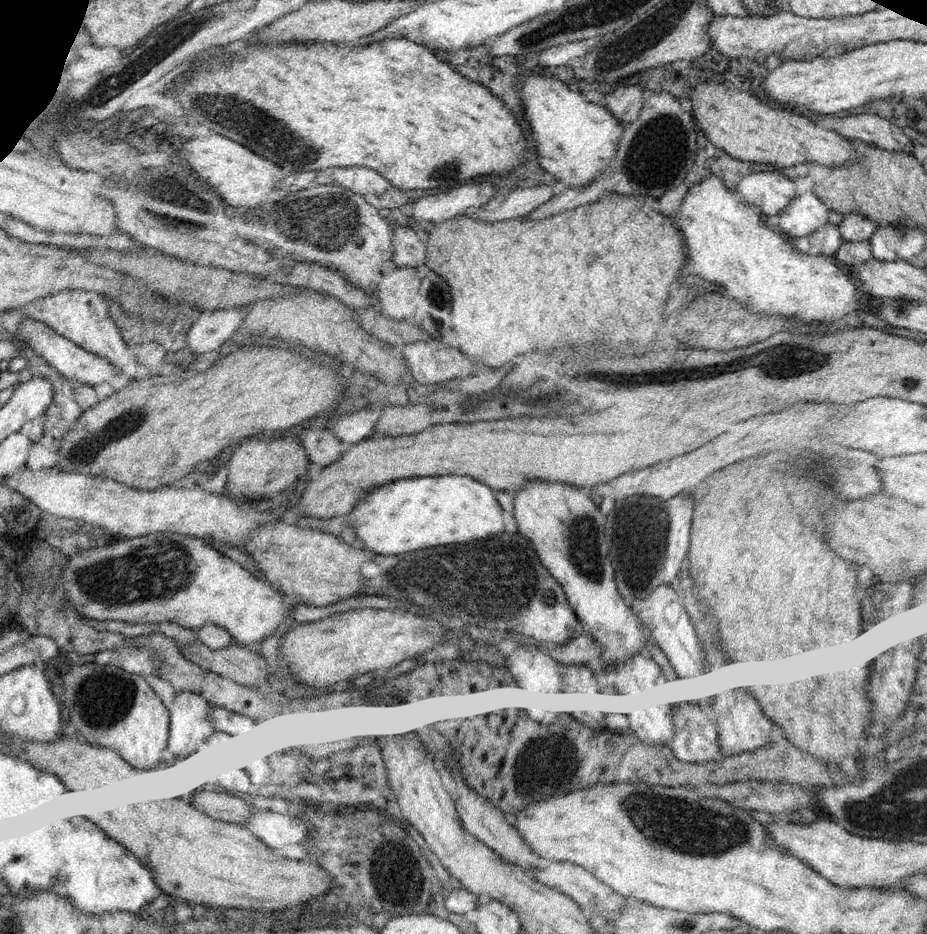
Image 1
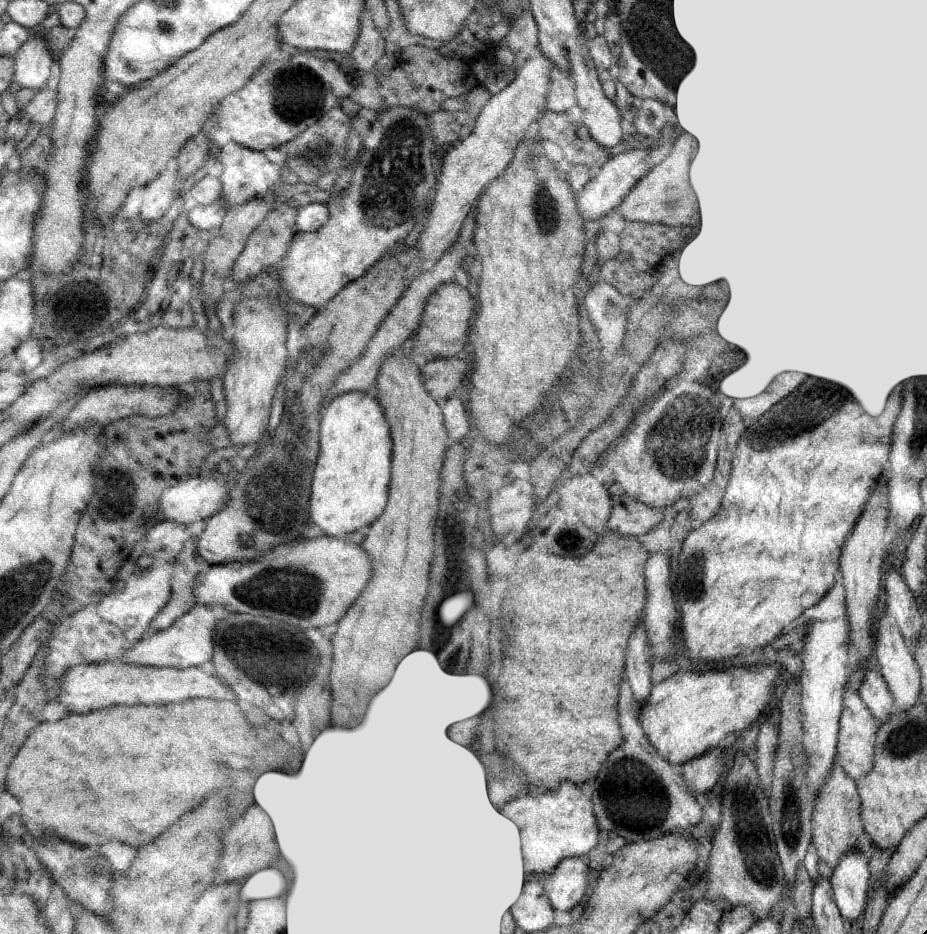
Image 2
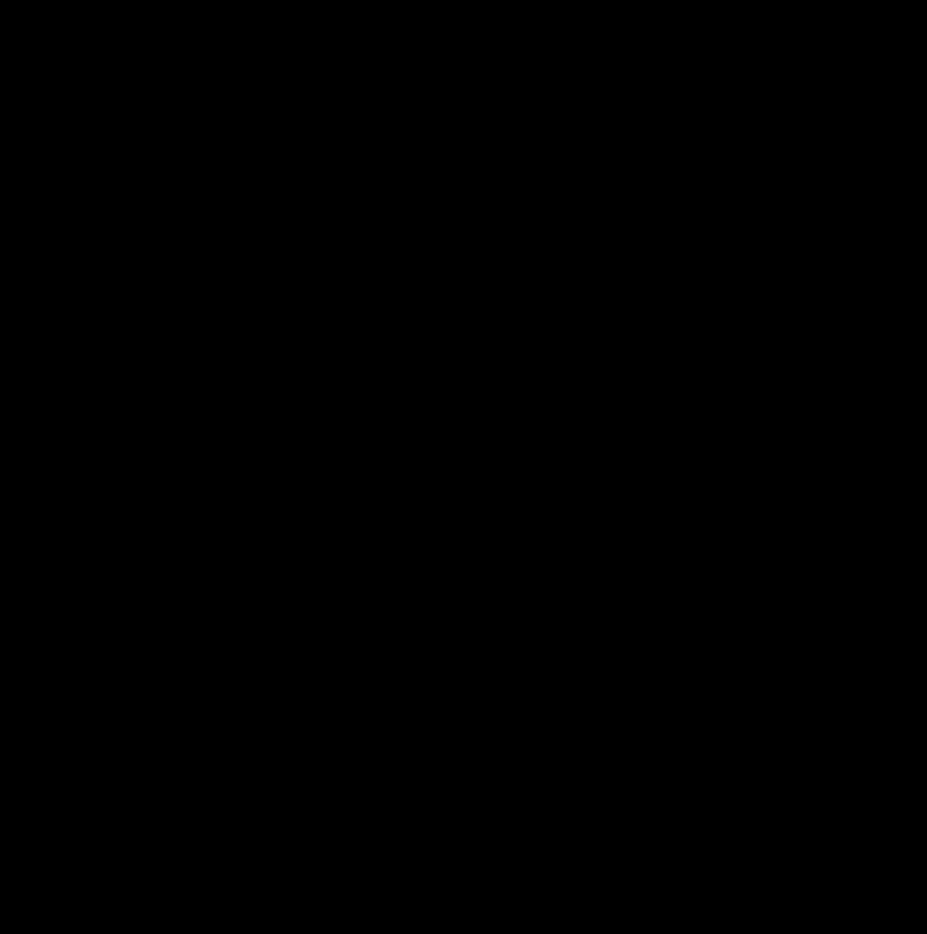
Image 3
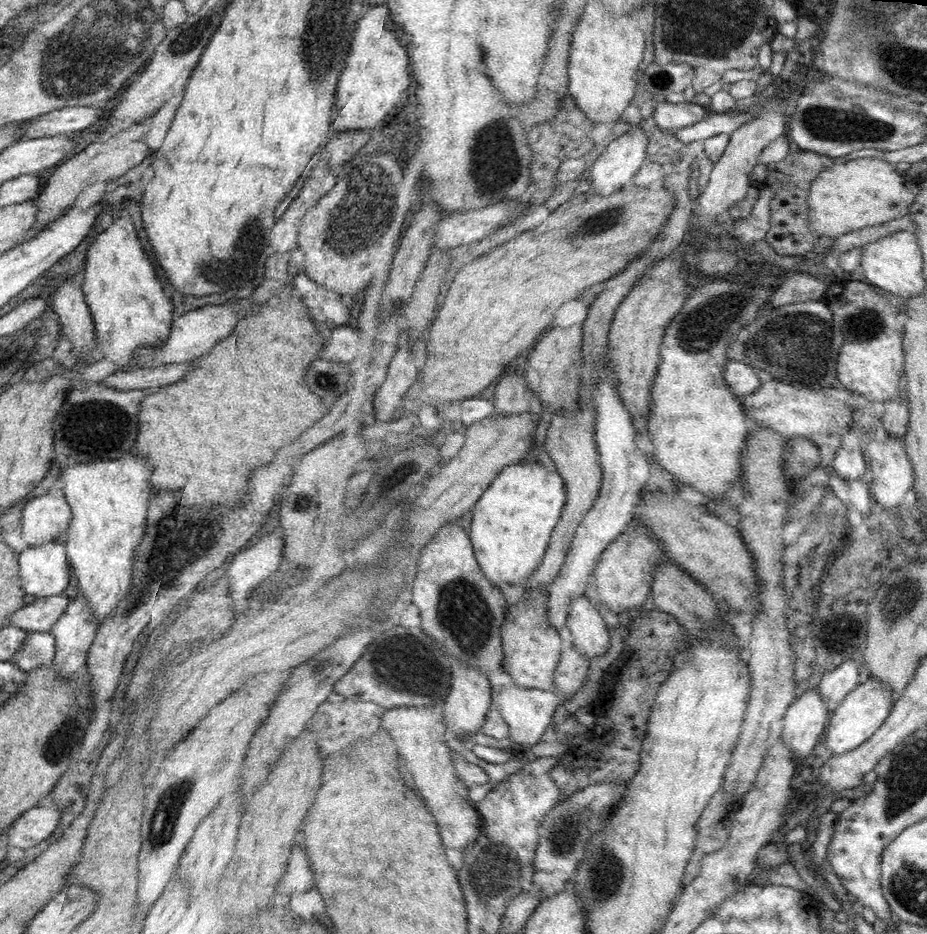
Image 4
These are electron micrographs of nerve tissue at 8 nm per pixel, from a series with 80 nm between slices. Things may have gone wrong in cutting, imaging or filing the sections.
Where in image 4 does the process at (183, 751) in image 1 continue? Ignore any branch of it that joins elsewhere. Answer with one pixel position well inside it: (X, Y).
(819, 416)

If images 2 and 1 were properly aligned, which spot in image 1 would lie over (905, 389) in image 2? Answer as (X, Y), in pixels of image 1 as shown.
(194, 43)

